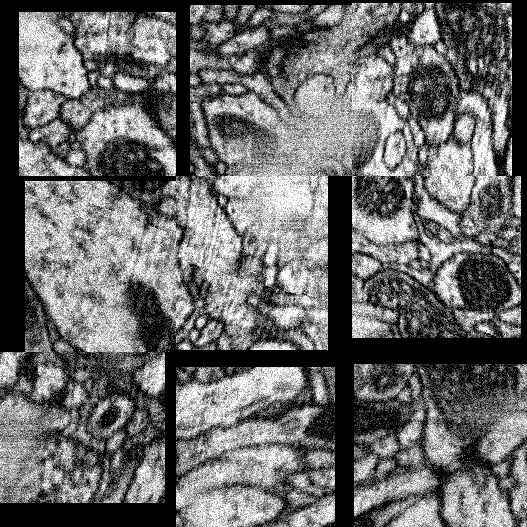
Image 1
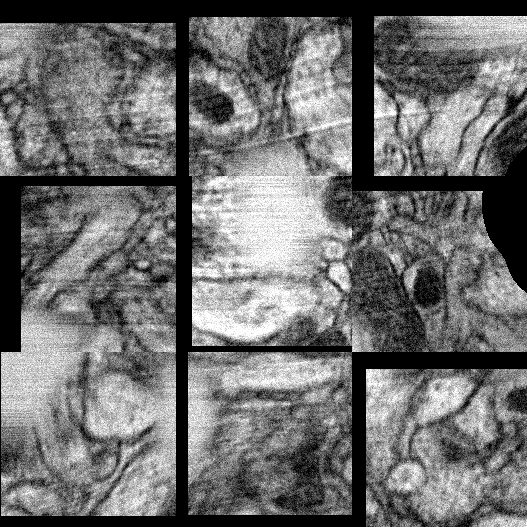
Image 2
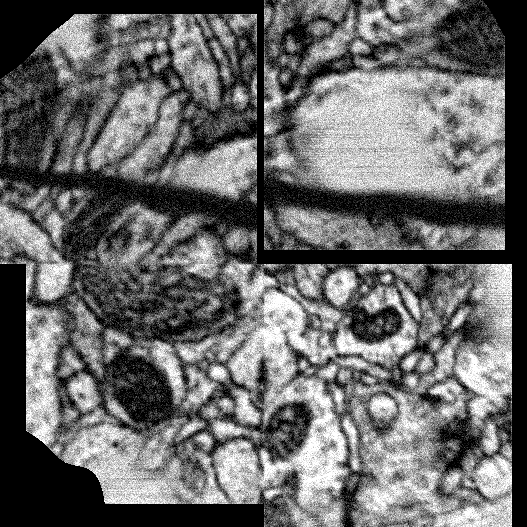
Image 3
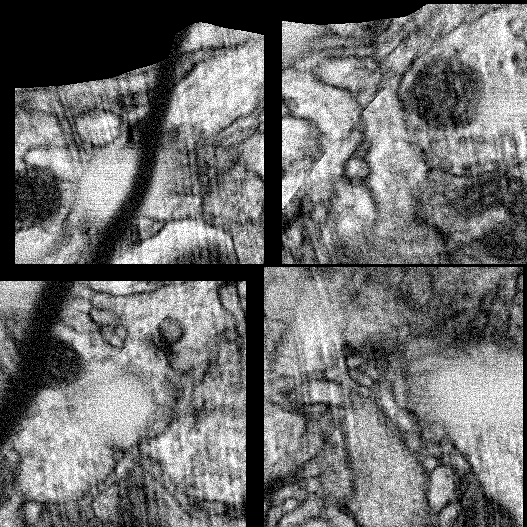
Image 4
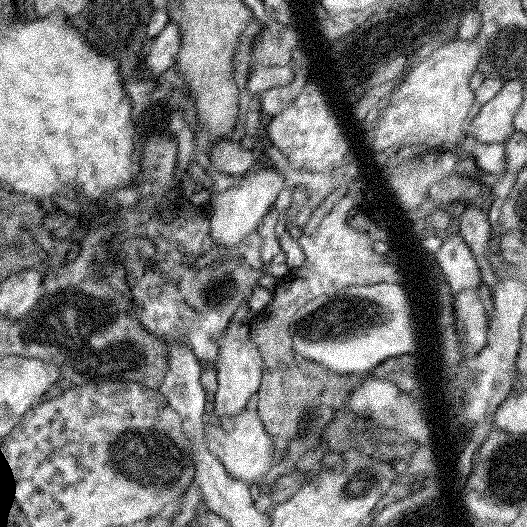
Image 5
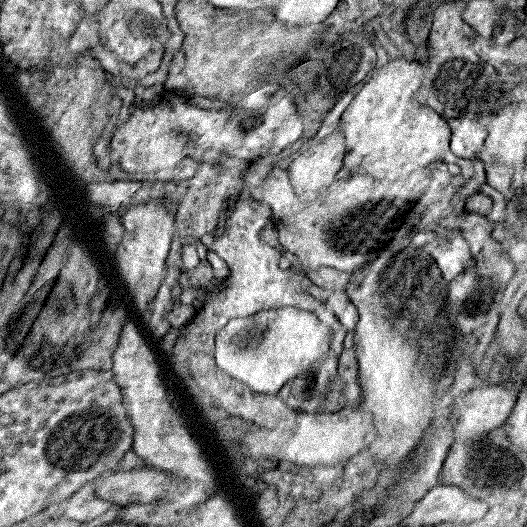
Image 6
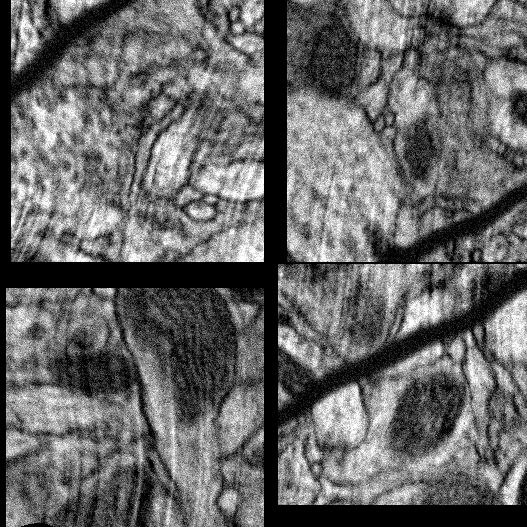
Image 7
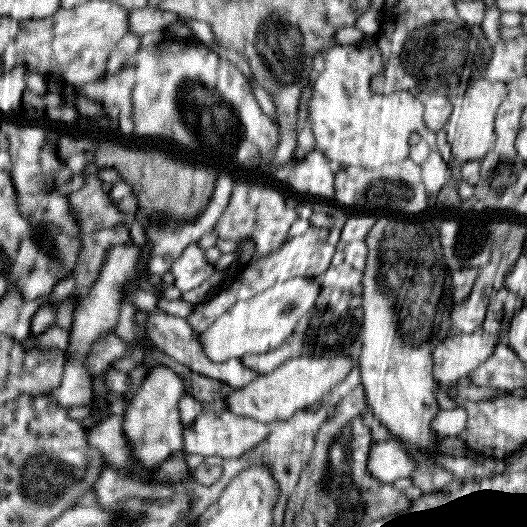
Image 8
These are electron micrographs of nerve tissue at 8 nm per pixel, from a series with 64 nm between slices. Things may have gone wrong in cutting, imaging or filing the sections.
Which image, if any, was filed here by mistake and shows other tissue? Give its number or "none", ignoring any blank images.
none

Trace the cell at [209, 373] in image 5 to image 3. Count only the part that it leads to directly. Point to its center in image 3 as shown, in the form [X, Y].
[238, 91]

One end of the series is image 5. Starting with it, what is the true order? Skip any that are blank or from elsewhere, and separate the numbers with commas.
5, 4, 6, 2, 8, 7, 3, 1

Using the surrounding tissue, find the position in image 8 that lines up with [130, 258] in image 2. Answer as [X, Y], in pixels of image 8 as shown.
[160, 290]

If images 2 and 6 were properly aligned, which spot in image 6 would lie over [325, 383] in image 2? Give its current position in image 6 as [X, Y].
[334, 456]

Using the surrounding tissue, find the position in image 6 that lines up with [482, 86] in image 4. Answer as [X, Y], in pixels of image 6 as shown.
[46, 446]

